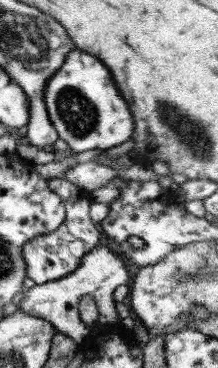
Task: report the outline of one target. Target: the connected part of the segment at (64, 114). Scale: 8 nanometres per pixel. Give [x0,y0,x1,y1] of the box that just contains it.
[44,50,133,153]

